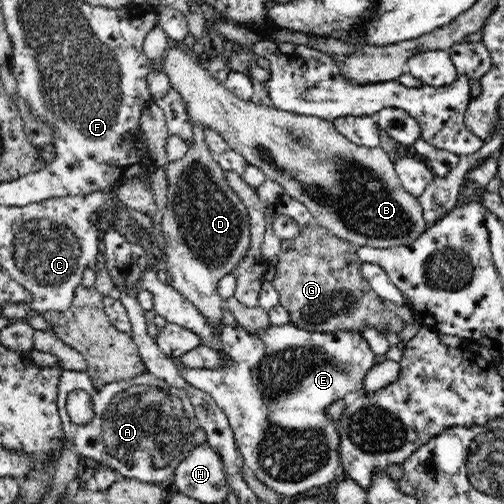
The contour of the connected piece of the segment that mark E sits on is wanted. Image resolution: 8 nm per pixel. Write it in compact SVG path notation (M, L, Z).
M148 269L141 274L138 285L140 289L151 292L154 298L153 309L157 315L164 317L168 323L188 327L201 337L203 346L225 354L222 364L215 367L188 368L180 361L180 357L171 359L180 376L194 388L207 392L226 414L234 431L236 447L240 449L244 466L251 474L282 497L304 494L335 480L336 468L340 464L339 434L335 422L328 415L328 408L335 400L343 399L350 392L363 391L364 376L376 364L377 355L362 334L358 331L308 332L292 323L270 326L256 335L246 333L240 326L234 328L228 324L216 331L184 296L168 283L159 282L156 270Z

